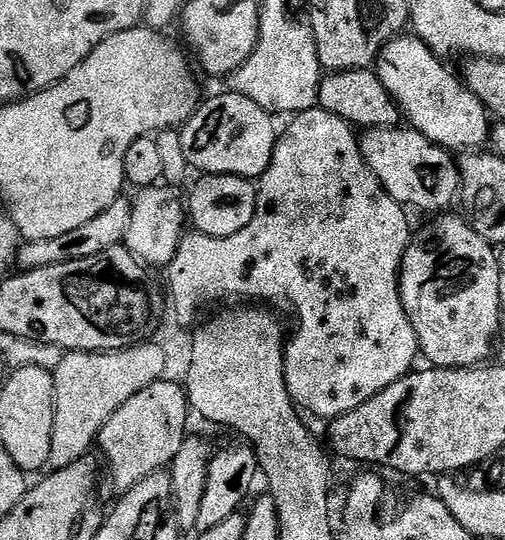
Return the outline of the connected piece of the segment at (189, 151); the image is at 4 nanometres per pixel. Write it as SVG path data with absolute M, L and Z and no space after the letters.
M232 90L208 100L209 97L180 129L183 154L190 169L211 176L242 176L256 181L267 170L279 139L274 117L251 98Z

